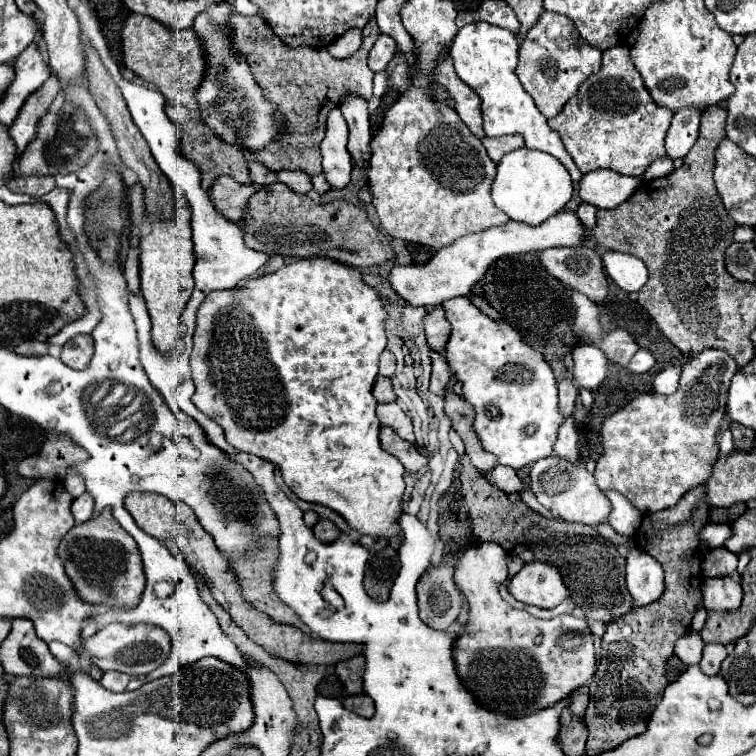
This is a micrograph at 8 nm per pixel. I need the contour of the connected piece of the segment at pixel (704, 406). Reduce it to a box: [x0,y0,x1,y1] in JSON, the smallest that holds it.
[594,348,738,512]

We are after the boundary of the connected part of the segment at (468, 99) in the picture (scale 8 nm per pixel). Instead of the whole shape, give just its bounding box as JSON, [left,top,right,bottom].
[452,86,482,138]

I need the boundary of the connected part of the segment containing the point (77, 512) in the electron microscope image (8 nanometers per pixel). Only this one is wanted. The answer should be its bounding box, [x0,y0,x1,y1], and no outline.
[72,492,94,524]

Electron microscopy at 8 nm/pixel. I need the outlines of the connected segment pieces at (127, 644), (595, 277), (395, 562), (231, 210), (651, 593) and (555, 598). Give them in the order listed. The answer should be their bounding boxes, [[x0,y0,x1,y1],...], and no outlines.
[[80,624,172,674],[538,248,608,302],[364,546,400,600],[210,176,256,224],[626,546,664,606],[508,562,570,608]]

